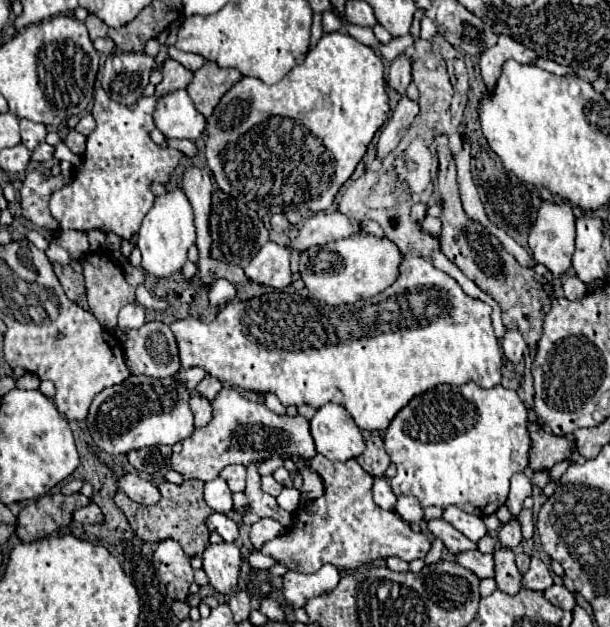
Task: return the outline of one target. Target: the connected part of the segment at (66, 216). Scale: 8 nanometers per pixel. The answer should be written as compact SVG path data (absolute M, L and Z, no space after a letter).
M167 58L163 66L163 82L157 86L155 96L141 98L131 108L113 102L103 88L95 92L93 118L97 128L87 136L87 150L83 158L83 166L75 170L73 184L53 192L49 210L55 220L59 220L61 230L81 230L89 232L93 228L103 232L115 232L121 238L133 238L141 220L153 206L155 196L149 190L151 182L165 184L169 174L179 164L183 154L179 150L163 148L153 144L149 132L155 128L153 124L153 108L157 96L165 92L173 92L177 88L187 88L193 72L181 66L179 62Z

